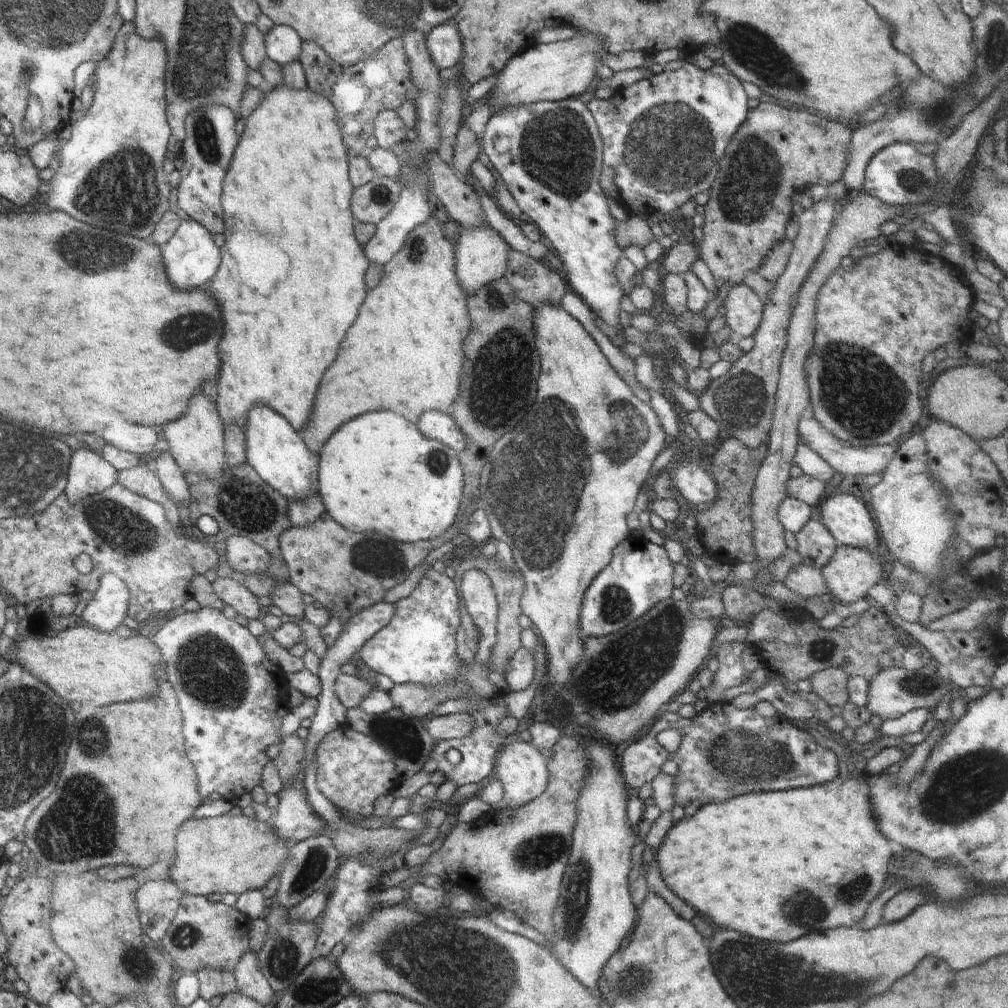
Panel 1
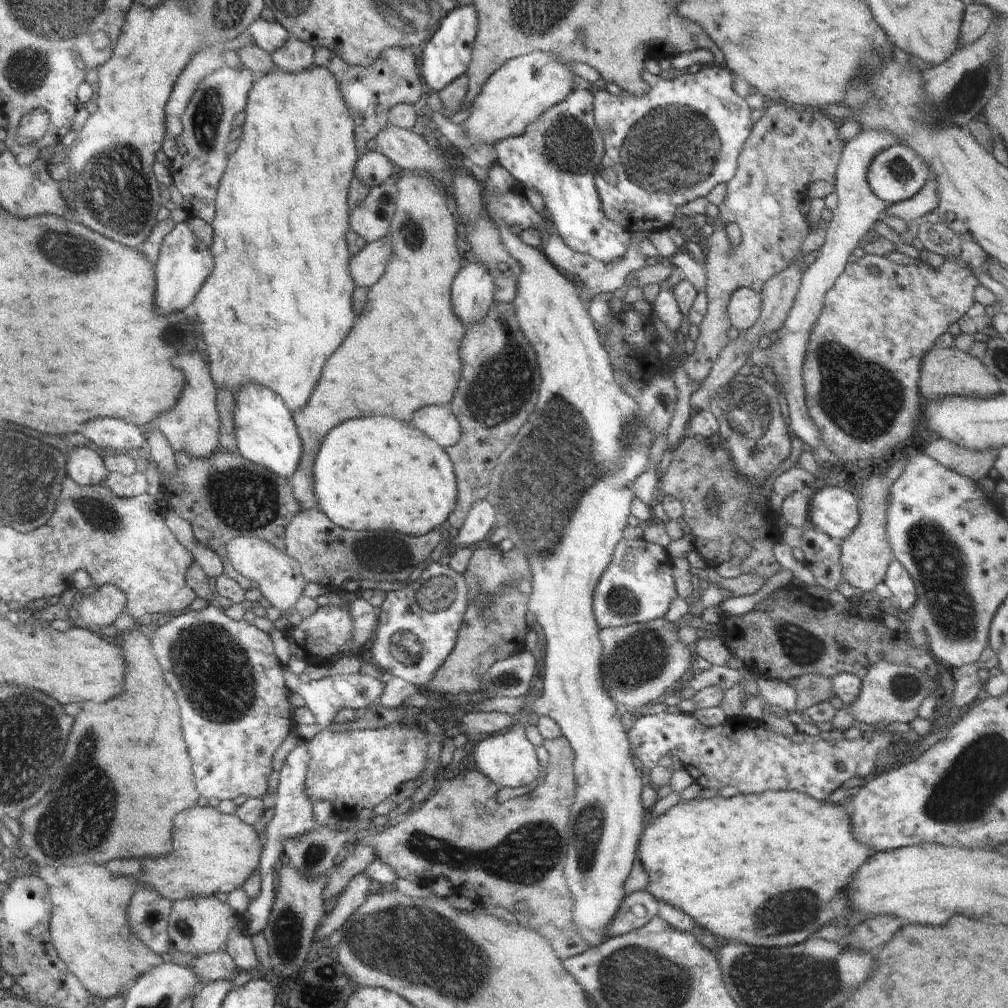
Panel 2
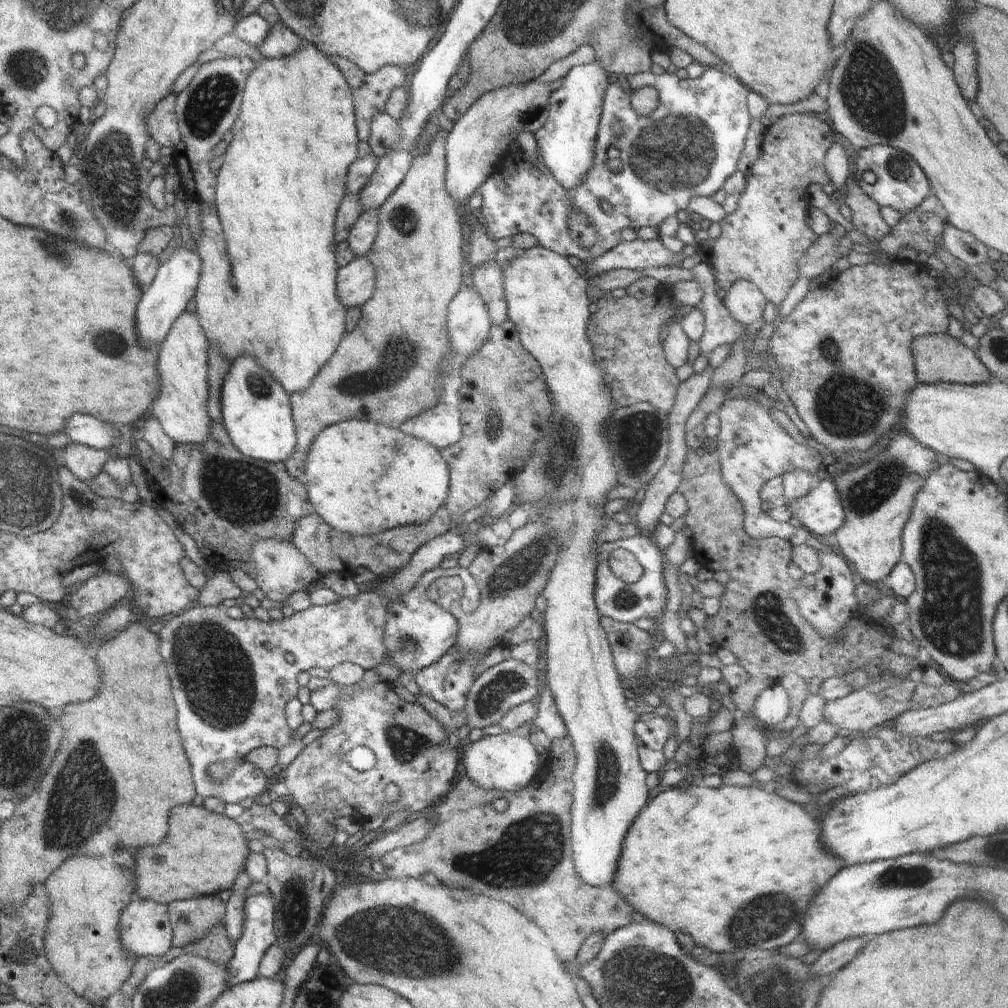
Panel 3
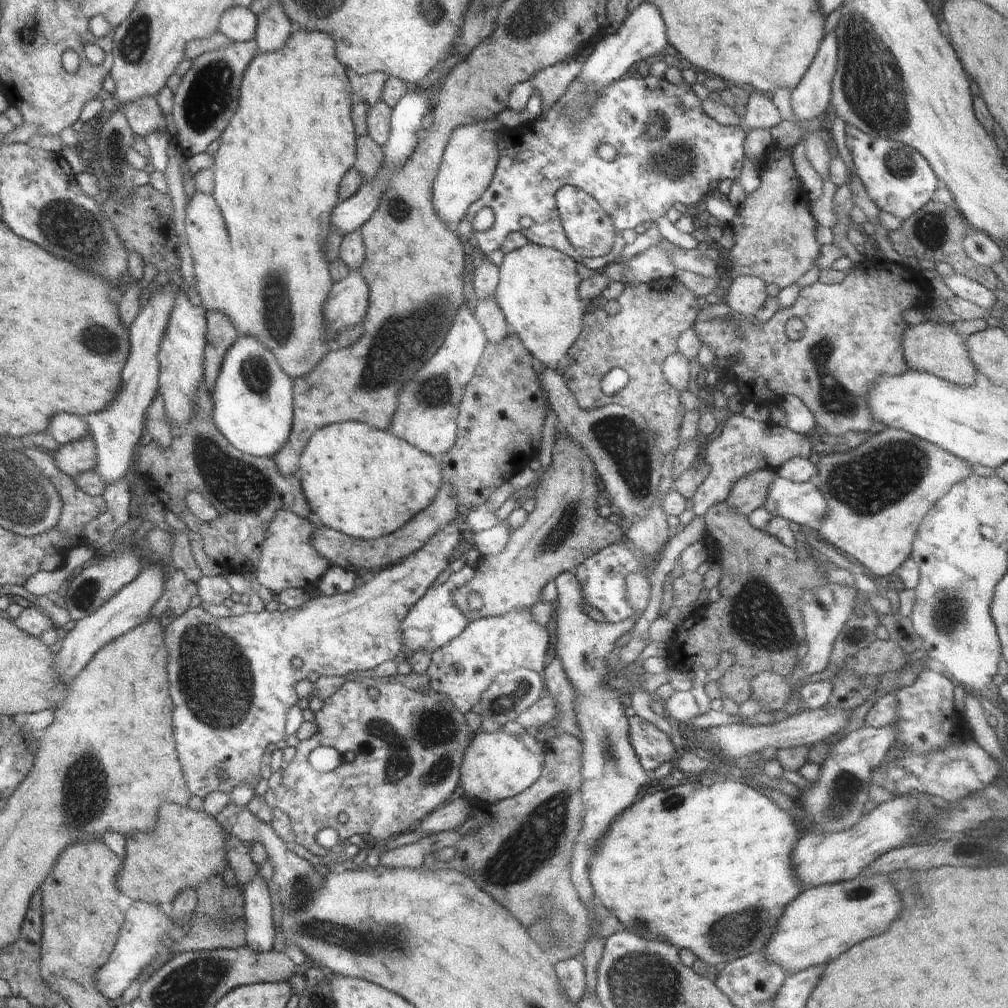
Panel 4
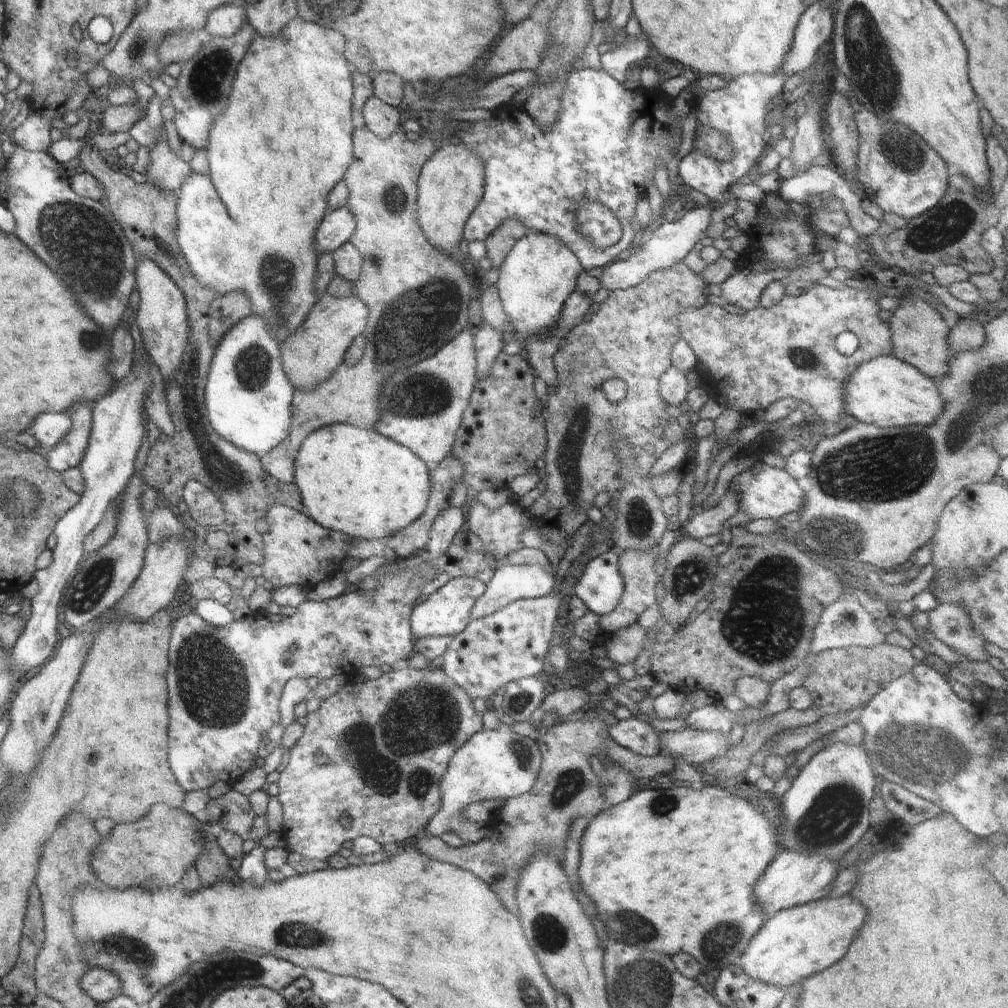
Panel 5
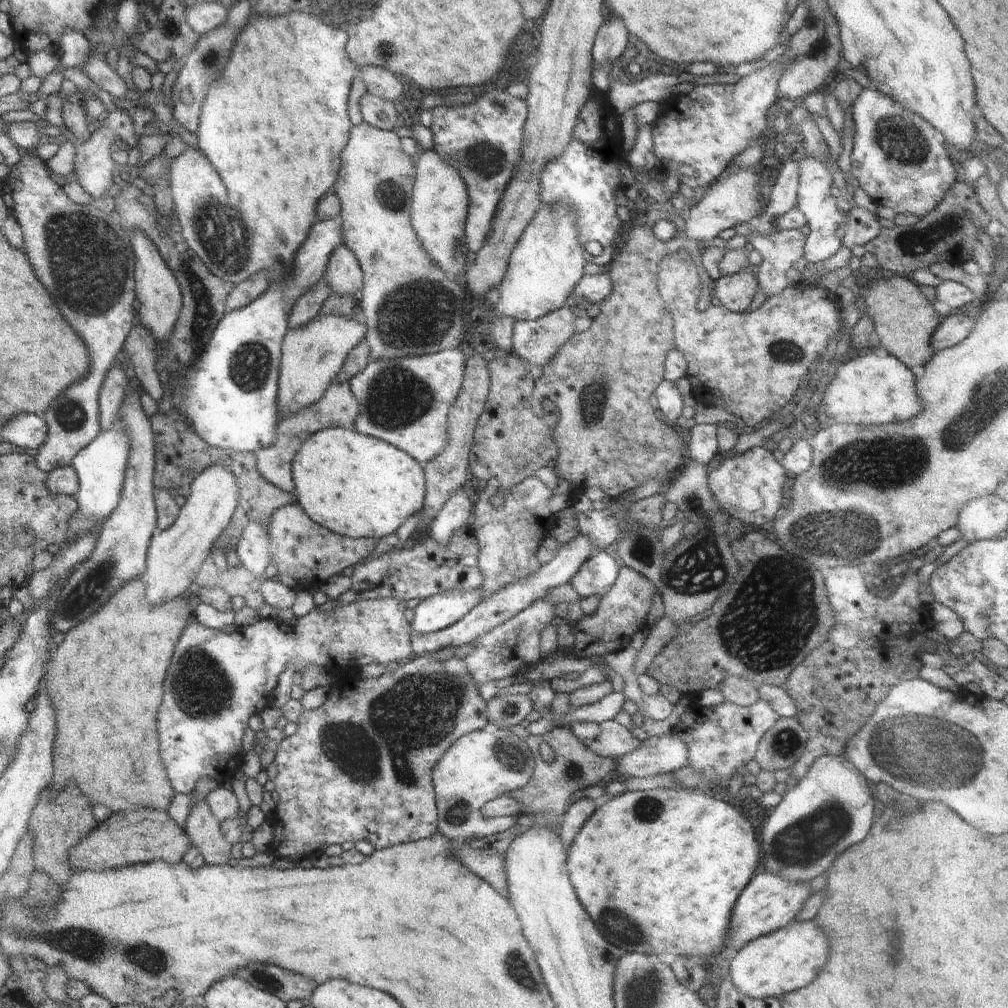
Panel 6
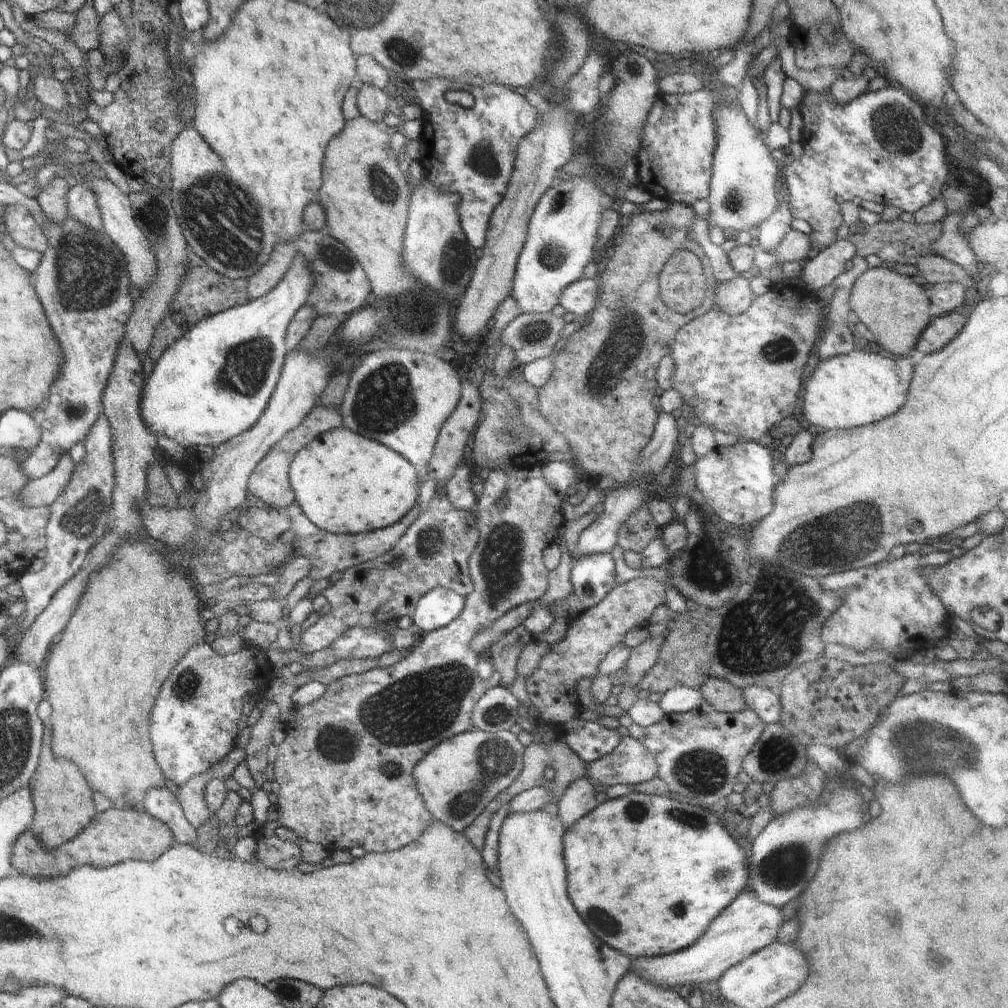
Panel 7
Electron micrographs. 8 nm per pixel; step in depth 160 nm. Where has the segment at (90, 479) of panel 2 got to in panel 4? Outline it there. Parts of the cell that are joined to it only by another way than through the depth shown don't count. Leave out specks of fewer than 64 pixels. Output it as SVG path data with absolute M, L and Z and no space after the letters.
M88 433L81 440L64 444L56 451L55 463L60 471L72 478L94 470L99 464L95 440Z

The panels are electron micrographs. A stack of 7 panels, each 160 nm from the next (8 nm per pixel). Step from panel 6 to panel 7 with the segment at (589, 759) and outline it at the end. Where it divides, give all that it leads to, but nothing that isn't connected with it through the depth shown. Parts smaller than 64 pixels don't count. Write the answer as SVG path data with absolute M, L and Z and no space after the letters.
M560 741L554 742L552 745L546 747L541 742L531 743L525 747L523 752L523 769L517 776L516 780L511 782L510 786L501 790L496 795L498 802L508 802L519 795L523 790L531 789L532 787L546 787L558 802L564 789L567 788L568 783L584 777L587 774L587 763L585 763L567 743Z

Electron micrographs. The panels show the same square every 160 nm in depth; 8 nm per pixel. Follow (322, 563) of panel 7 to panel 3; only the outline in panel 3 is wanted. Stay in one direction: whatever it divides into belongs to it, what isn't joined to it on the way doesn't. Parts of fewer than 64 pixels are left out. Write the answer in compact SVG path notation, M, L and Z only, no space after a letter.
M256 538L250 550L246 551L246 556L250 558L250 563L255 565L256 584L264 592L266 597L277 606L286 604L287 599L297 591L305 591L309 584L320 580L322 574L316 572L310 562L300 554L297 546L292 541L284 542L278 538L272 540L262 540Z

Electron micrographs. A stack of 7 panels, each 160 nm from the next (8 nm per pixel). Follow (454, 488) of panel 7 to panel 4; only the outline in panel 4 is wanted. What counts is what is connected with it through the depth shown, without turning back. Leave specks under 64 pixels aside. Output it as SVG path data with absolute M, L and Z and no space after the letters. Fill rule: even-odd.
M450 522L423 548L396 565L375 571L360 588L333 596L310 597L300 608L285 612L265 609L258 614L248 612L242 616L216 618L198 604L170 622L166 630L170 654L168 666L172 666L172 702L176 702L176 742L180 742L180 758L184 758L192 794L202 798L214 790L230 794L244 782L257 788L264 750L272 742L280 744L284 738L286 712L298 700L294 684L307 679L310 672L342 677L349 672L374 669L381 663L404 656L402 635L399 634L404 616L452 563L452 557L465 537L466 531ZM293 658L300 658L302 666L295 667Z

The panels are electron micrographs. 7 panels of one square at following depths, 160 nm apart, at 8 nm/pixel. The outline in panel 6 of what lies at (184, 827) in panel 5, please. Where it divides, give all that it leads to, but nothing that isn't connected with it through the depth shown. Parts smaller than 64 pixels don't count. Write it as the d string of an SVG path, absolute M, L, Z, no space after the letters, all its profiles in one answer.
M130 808L120 814L111 814L104 824L100 824L100 830L97 828L92 836L80 841L70 852L72 858L70 864L76 866L76 870L94 870L94 872L126 864L138 864L138 862L144 864L159 860L178 865L191 849L191 845L186 832L168 816L166 811Z

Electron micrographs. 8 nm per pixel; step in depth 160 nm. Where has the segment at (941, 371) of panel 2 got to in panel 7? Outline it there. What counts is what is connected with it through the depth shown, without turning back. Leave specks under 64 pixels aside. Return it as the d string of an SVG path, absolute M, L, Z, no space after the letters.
M885 265L864 270L853 284L849 303L860 322L874 334L876 343L899 357L912 354L921 332L932 318L928 291L908 275Z

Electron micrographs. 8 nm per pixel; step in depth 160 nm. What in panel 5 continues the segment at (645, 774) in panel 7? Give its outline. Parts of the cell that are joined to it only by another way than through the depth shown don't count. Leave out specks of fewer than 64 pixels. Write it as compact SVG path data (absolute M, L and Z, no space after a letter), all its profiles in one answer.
M682 729L658 734L660 752L674 760L682 756L684 762L691 765L702 765L715 756L725 753L732 744L724 735L710 731Z

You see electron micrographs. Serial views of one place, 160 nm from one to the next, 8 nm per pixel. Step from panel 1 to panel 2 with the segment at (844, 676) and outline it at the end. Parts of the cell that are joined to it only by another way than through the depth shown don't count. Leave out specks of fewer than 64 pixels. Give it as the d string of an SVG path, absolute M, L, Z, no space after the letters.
M814 674L800 676L793 688L798 694L796 712L801 715L810 706L830 701L835 695L834 688L832 688L832 678L828 678L828 676Z

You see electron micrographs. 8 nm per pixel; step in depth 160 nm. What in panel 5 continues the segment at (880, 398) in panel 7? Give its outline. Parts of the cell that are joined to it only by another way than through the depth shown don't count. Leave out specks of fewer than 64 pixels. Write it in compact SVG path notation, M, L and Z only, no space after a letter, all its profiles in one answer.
M882 355L863 362L847 378L844 387L843 407L845 414L876 424L876 426L930 426L942 412L942 398L934 380L922 374L915 366L892 355Z

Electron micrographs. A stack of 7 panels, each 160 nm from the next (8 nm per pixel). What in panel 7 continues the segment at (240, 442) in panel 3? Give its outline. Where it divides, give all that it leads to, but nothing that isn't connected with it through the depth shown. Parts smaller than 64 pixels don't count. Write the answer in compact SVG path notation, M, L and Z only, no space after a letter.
M297 253L290 270L268 294L213 314L180 337L159 358L147 380L146 392L142 398L142 414L151 430L176 440L185 448L216 448L252 428L262 416L276 388L288 355L284 337L295 314L307 301L312 283L307 262L301 253Z

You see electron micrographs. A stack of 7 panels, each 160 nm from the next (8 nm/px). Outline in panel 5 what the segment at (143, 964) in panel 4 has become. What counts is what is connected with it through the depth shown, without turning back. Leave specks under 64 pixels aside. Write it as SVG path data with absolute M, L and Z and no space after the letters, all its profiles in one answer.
M103 967L89 968L80 984L82 990L96 1002L105 1003L122 992L119 976Z

